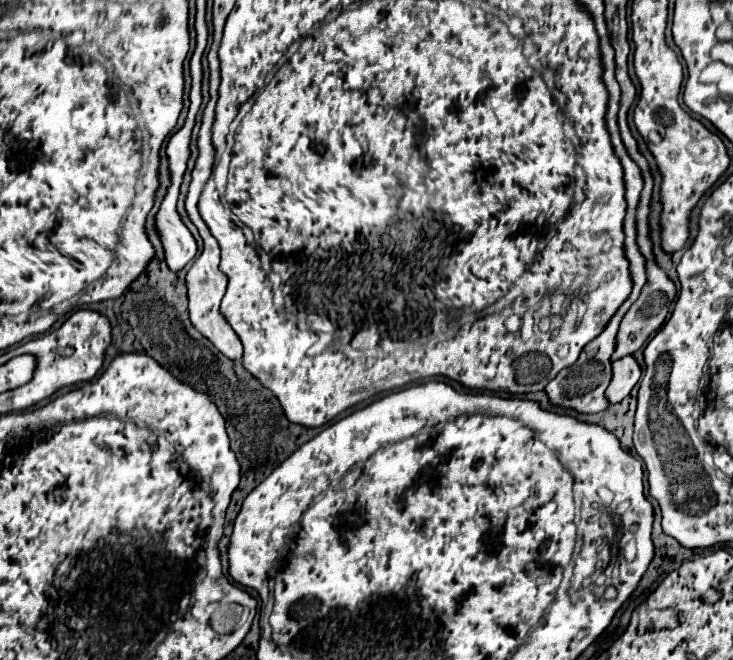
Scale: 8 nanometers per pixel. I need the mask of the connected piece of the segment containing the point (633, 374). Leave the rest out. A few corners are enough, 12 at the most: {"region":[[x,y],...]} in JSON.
{"region":[[633,356],[613,362],[605,396],[621,402],[639,382],[641,366]]}

